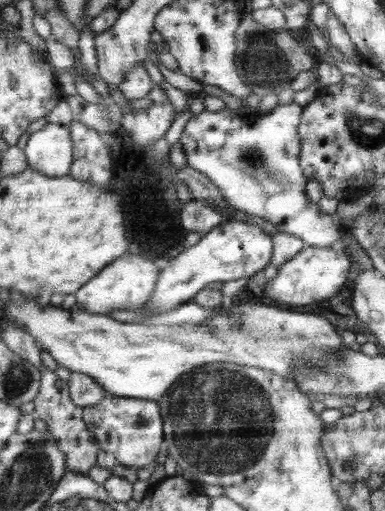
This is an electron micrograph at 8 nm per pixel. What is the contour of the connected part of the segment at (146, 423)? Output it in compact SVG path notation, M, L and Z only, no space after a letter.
M110 394L98 404L83 408L82 418L97 446L111 452L120 463L120 469L148 468L164 447L163 420L157 401Z

